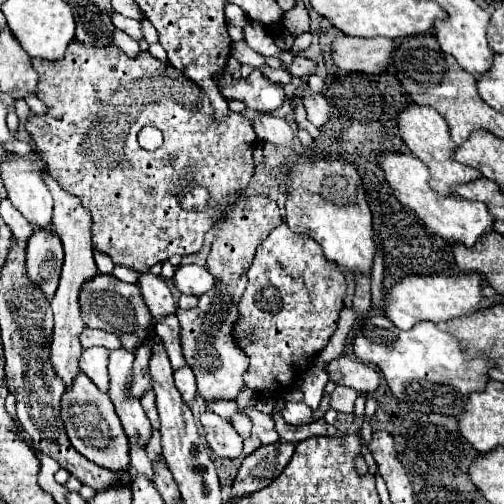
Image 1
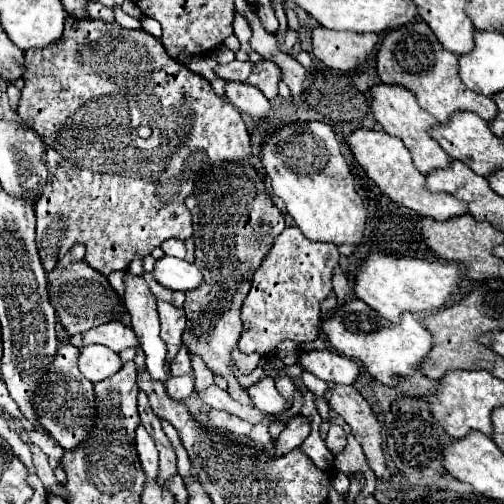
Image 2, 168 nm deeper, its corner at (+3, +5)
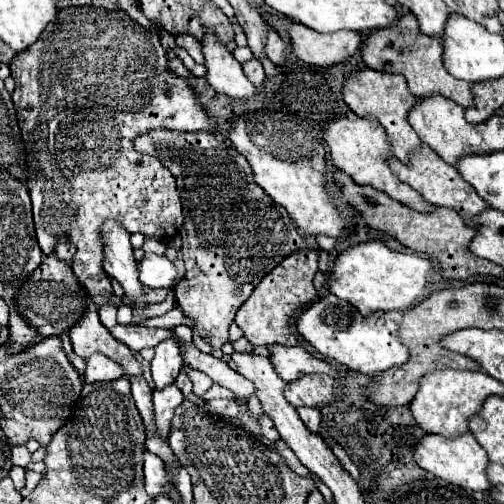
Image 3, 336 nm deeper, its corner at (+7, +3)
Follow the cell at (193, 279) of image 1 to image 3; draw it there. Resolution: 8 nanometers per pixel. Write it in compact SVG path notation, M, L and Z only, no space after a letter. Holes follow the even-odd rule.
M144 255L144 259L138 263L138 273L140 273L140 283L152 289L164 287L164 289L172 289L180 275L178 269L174 267L172 261L168 261L164 255Z

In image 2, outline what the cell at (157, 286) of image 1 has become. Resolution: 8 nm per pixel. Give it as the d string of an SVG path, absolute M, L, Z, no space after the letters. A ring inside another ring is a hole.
M158 301L158 315L160 315L160 327L162 327L162 341L166 343L166 363L170 365L176 353L182 347L182 331L186 327L186 317L180 307L174 307L172 303Z

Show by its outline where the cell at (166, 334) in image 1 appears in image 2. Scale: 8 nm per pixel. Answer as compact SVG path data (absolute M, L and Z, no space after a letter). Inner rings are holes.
M182 347L180 353L174 357L172 365L170 365L170 373L172 375L188 375L192 373L192 367L190 367L190 357L188 357L188 351Z

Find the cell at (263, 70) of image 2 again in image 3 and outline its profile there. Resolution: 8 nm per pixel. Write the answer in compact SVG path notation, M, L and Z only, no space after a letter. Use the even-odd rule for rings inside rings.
M250 59L250 61L246 61L246 63L242 65L242 69L244 69L246 77L248 77L256 87L264 85L266 75L264 75L264 67L262 67L262 63L260 63L258 59Z

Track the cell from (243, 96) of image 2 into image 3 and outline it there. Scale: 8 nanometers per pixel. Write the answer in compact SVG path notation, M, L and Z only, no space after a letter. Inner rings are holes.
M212 33L204 35L204 57L206 57L206 79L216 89L216 93L224 93L230 99L248 101L256 95L256 87L244 75L240 63L228 53L228 49L216 41Z

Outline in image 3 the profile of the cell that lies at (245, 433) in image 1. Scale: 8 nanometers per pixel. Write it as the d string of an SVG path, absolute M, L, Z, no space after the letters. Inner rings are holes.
M184 367L184 369L186 369L186 373L188 373L188 377L190 377L190 381L194 383L194 395L202 397L202 395L212 387L212 379L210 379L208 375L196 371L196 369L190 369L190 367Z

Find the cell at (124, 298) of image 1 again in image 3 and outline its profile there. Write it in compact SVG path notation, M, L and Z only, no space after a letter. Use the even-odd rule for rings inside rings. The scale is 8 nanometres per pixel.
M44 255L42 265L28 277L28 281L20 287L16 297L18 311L26 317L30 325L38 329L44 337L60 337L62 333L70 331L86 313L88 309L88 291L74 275L72 267L66 261L60 261L56 255Z

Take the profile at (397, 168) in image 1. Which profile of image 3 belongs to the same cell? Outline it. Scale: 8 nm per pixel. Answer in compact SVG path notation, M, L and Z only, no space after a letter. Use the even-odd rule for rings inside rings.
M340 117L330 121L324 127L324 137L330 149L330 159L334 161L334 165L348 173L358 185L372 185L378 191L388 193L392 199L400 201L402 205L408 205L410 209L416 209L420 213L430 213L434 205L426 203L426 199L416 193L412 187L404 185L388 167L390 159L394 159L392 149L388 147L388 139L384 135L384 129L374 121L374 119L348 119L348 117Z

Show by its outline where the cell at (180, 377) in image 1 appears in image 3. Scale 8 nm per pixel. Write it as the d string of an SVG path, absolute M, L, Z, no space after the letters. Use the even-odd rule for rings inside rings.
M176 385L164 387L160 391L154 391L154 413L156 413L156 425L166 439L170 433L170 419L174 415L174 409L184 401L182 391Z

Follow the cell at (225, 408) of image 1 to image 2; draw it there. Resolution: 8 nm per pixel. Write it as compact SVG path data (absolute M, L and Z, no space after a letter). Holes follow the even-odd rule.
M190 355L190 361L192 361L194 375L196 375L196 391L202 391L202 389L206 389L206 385L214 383L214 375L212 375L212 371L204 365L204 361L200 361L200 357Z

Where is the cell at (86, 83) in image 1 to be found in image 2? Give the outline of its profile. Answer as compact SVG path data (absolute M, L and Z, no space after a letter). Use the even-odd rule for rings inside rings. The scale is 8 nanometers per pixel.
M66 17L66 25L64 25L64 35L54 41L52 45L44 47L44 49L28 49L24 51L24 87L22 87L22 97L18 103L18 115L22 117L22 121L40 135L40 139L44 141L44 161L48 167L48 183L44 187L44 193L40 195L40 199L36 201L34 209L36 209L36 219L38 219L38 227L36 227L36 245L38 245L38 253L42 259L42 265L46 271L52 271L56 267L56 263L60 261L60 257L64 257L64 253L70 251L72 245L82 243L86 247L86 255L84 261L96 269L100 275L108 277L112 271L126 271L132 257L136 253L140 253L142 257L150 255L154 247L160 247L166 239L188 239L192 237L192 217L190 211L184 205L184 199L192 193L194 181L198 177L198 173L202 173L206 167L212 167L216 163L222 161L242 161L250 157L250 135L246 129L246 123L240 115L240 111L228 103L226 99L218 97L210 83L192 73L190 69L186 69L184 65L180 65L180 61L168 57L164 45L160 43L160 39L152 37L150 33L146 33L144 29L124 29L120 23L104 23L102 19L78 19L78 17ZM140 123L150 125L152 135L148 139L138 137L136 129Z

